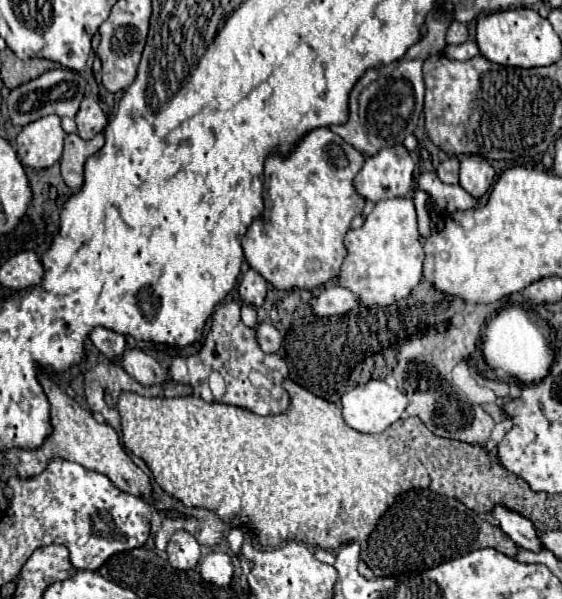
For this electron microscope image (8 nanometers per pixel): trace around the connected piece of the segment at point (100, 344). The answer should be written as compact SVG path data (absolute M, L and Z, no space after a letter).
M95 328L91 332L91 342L97 346L101 354L105 354L111 362L115 362L125 352L125 338L107 328Z

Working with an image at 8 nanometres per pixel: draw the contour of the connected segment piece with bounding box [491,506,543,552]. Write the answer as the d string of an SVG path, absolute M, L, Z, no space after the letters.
M497 506L493 512L491 512L495 518L497 518L497 524L499 528L521 548L525 550L531 550L531 552L541 552L543 550L543 544L541 544L541 536L539 532L535 530L533 522L517 512L511 512L503 506Z

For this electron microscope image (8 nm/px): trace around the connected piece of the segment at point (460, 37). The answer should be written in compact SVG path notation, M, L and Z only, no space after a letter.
M453 22L447 30L447 44L463 44L467 40L467 28L461 22Z

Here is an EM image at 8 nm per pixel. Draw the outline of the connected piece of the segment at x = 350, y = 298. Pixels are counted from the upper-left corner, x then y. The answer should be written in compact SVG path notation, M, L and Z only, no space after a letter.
M331 284L327 290L321 290L321 294L313 300L313 312L317 316L333 316L333 314L345 314L357 306L357 298L349 288Z

